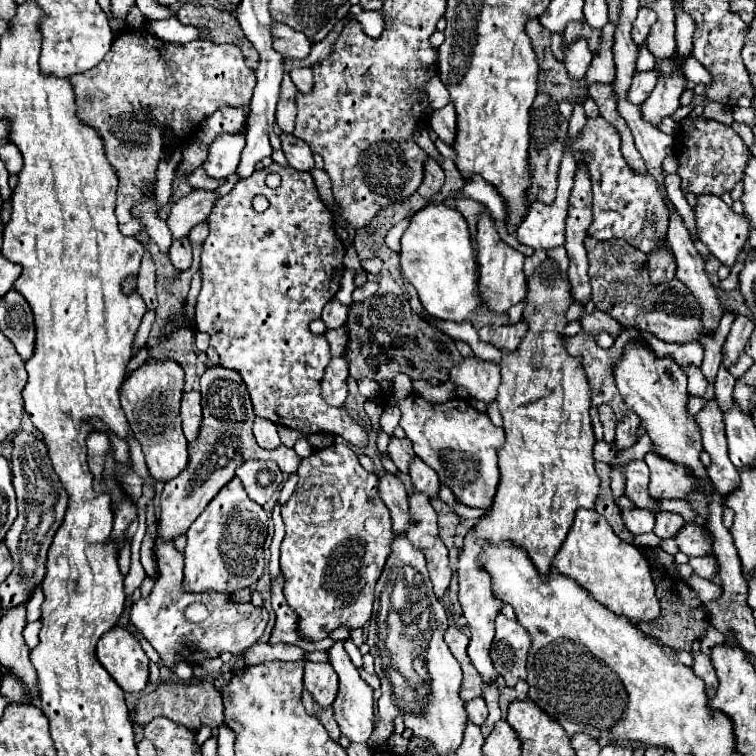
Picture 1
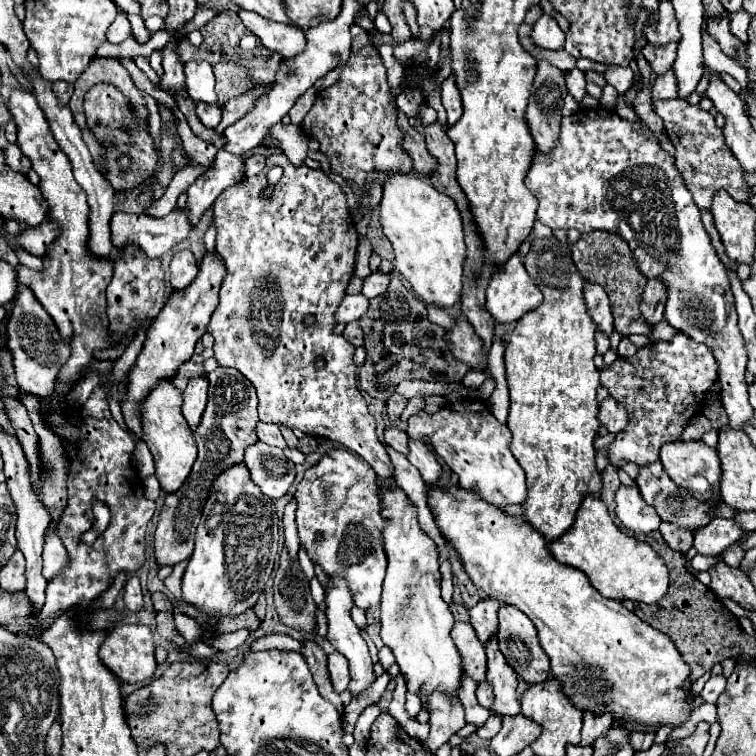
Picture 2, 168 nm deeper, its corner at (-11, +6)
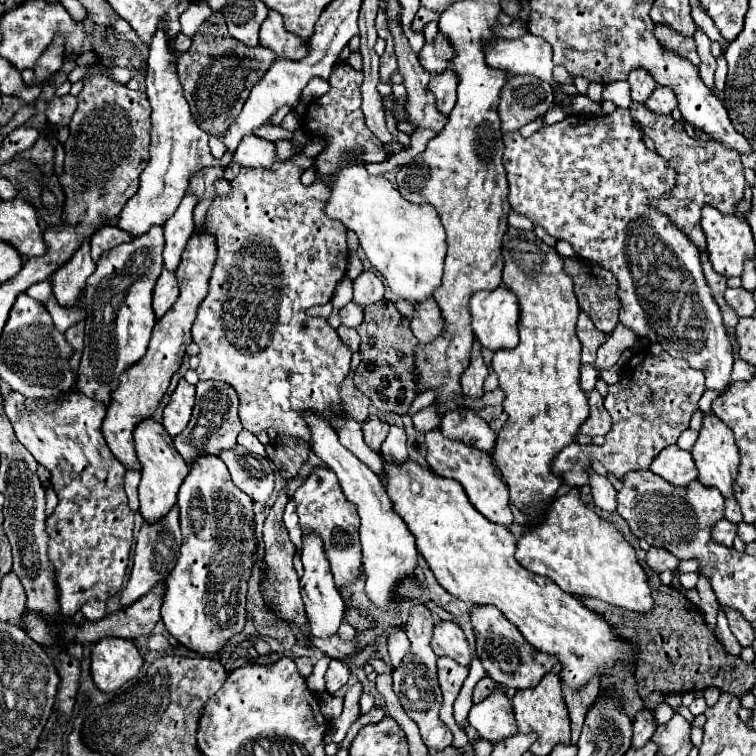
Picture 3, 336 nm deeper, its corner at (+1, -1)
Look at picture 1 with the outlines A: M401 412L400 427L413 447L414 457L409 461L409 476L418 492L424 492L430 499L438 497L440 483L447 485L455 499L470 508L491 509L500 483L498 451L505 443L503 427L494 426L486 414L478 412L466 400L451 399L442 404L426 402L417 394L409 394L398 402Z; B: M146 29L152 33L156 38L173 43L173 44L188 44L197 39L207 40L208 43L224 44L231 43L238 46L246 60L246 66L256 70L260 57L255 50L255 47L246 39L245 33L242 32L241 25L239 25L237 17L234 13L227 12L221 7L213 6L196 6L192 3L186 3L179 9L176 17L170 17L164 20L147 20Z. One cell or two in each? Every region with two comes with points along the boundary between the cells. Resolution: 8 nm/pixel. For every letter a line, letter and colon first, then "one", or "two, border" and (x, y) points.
A: two, border (414, 456), (416, 455), (426, 463), (436, 474), (440, 482)
B: two, border (176, 16), (182, 23), (194, 26), (198, 31), (199, 38)

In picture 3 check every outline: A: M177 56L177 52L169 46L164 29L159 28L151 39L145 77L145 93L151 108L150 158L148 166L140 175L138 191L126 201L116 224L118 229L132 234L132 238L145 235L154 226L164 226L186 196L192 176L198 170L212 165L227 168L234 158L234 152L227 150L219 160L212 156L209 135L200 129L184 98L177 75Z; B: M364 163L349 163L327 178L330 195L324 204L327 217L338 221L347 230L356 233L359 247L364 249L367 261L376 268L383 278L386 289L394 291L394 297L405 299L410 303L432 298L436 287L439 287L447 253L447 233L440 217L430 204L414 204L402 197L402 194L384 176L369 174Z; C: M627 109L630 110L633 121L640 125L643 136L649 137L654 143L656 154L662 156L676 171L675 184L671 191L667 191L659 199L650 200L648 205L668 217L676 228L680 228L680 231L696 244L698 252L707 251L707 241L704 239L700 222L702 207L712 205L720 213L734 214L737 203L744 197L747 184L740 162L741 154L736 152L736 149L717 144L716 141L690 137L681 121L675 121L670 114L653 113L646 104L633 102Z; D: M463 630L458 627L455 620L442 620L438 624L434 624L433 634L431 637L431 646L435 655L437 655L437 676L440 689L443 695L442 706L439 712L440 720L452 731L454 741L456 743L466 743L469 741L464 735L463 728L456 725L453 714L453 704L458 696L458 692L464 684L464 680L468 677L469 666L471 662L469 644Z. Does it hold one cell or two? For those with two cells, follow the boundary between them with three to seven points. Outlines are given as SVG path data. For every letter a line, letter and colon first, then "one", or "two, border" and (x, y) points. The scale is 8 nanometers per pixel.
A: one
B: one
C: one
D: two, border (437, 657), (442, 655), (449, 656), (460, 664), (468, 666)

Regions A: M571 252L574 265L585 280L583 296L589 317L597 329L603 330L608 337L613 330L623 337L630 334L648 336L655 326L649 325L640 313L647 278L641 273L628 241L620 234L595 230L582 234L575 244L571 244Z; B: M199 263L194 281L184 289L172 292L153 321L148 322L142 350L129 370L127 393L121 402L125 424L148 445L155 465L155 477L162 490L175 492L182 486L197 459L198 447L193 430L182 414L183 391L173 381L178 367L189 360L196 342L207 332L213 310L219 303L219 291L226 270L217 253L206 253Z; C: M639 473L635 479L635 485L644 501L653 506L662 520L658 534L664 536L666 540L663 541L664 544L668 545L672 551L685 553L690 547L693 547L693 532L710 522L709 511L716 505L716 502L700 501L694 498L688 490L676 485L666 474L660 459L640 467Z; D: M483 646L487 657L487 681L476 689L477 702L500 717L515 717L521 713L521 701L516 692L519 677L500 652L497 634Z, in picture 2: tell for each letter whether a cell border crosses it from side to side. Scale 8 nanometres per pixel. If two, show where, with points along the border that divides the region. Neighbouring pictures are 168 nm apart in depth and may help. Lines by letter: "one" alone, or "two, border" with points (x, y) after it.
A: two, border (585, 281), (596, 281), (607, 294), (612, 314), (612, 325), (615, 329)
B: two, border (172, 379), (160, 379), (139, 402), (141, 436)
C: two, border (662, 521), (671, 521), (682, 527), (687, 527), (692, 533)
D: two, border (487, 680), (494, 696), (491, 709)

